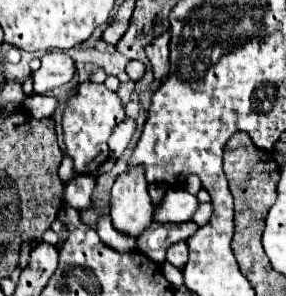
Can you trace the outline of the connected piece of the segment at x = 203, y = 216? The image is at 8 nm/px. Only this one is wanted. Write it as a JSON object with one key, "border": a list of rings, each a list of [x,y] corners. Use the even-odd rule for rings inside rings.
{"border":[[[199,204],[191,220],[193,220],[197,226],[205,226],[205,222],[209,222],[211,214],[213,214],[213,208],[211,208],[211,204]]]}

